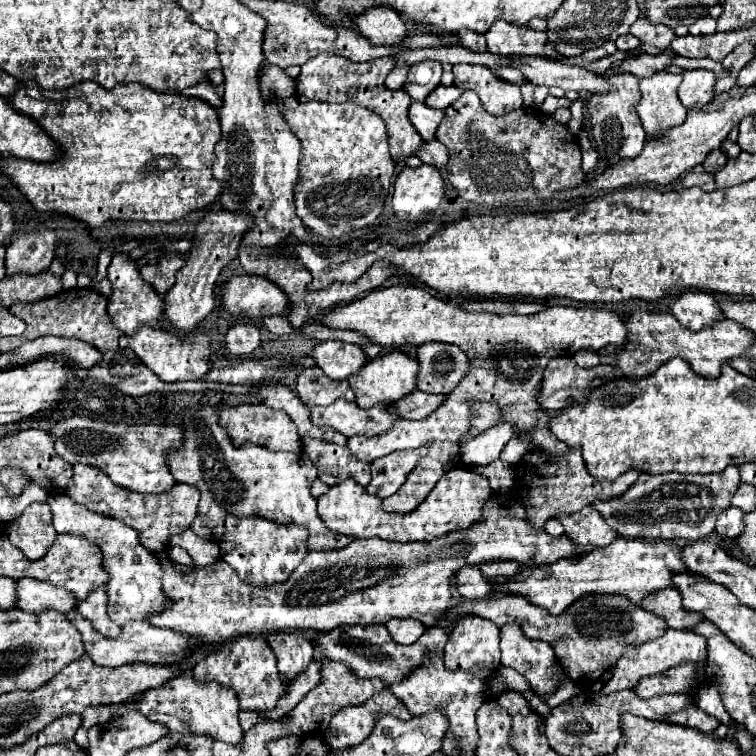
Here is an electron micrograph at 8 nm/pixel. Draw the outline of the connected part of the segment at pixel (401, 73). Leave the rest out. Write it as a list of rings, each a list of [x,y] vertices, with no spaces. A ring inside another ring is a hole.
[[[394,67],[394,69],[388,73],[384,85],[386,85],[388,89],[392,89],[392,91],[394,91],[394,89],[402,89],[404,79],[408,77],[408,69],[410,69],[410,67]]]

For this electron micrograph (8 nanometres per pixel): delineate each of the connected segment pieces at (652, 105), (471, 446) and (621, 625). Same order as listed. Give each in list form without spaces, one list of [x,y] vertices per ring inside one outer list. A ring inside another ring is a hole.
[[[660,71],[640,81],[642,97],[636,103],[636,111],[640,115],[642,127],[648,133],[648,137],[660,135],[660,131],[684,123],[686,107],[680,103],[676,93],[680,81],[682,75],[666,71]]]
[[[502,421],[500,425],[492,427],[488,433],[484,431],[480,437],[472,439],[470,443],[460,447],[460,457],[464,463],[478,463],[486,465],[488,461],[496,461],[504,445],[516,435],[516,427],[510,421]]]
[[[508,595],[502,599],[508,599],[508,621],[520,623],[520,629],[528,639],[550,641],[552,645],[556,645],[556,659],[560,661],[566,677],[574,683],[580,683],[580,687],[592,685],[606,673],[606,669],[612,669],[622,657],[624,645],[640,645],[644,641],[658,639],[668,627],[662,617],[656,617],[654,613],[624,597],[588,595],[556,617],[548,615],[548,611],[532,605],[524,597]]]

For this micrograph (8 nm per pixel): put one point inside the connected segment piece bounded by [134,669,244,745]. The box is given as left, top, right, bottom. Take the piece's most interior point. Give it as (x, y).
(182, 704)

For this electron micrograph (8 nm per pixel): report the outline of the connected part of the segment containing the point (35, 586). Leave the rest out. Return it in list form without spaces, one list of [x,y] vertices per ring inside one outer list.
[[[30,581],[30,597],[16,597],[16,607],[28,613],[44,613],[50,609],[68,613],[74,609],[74,597],[50,583]]]

